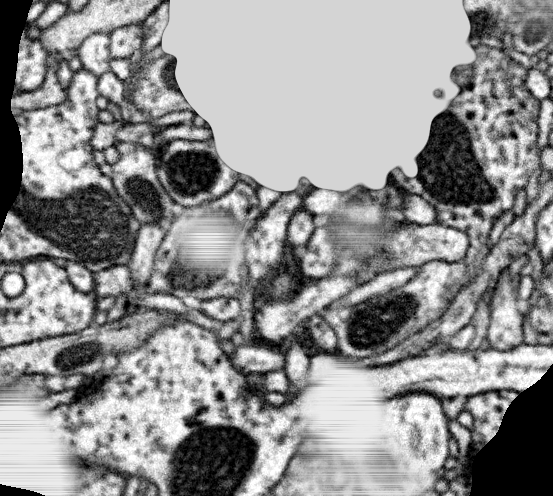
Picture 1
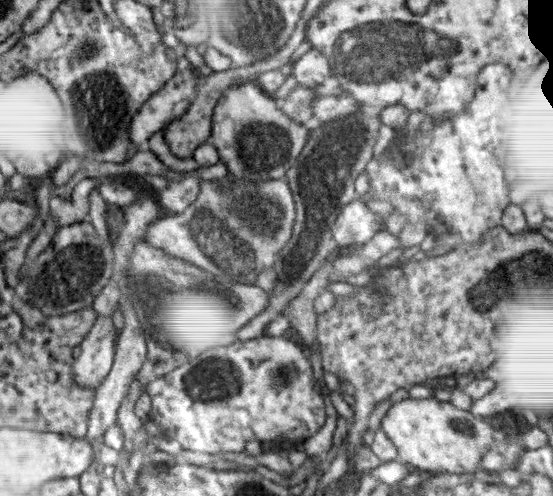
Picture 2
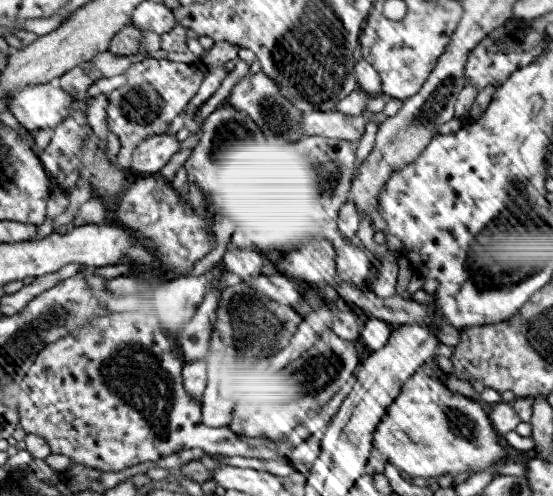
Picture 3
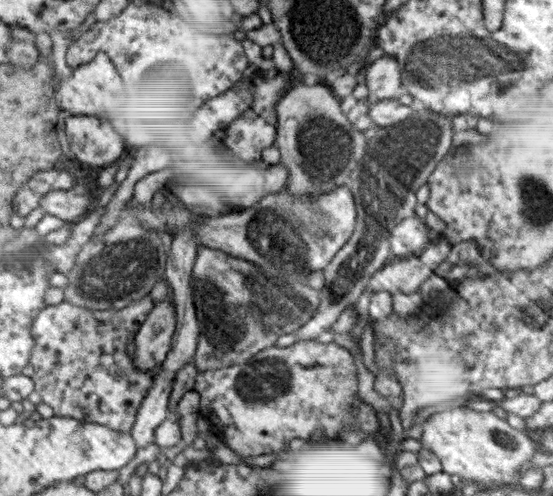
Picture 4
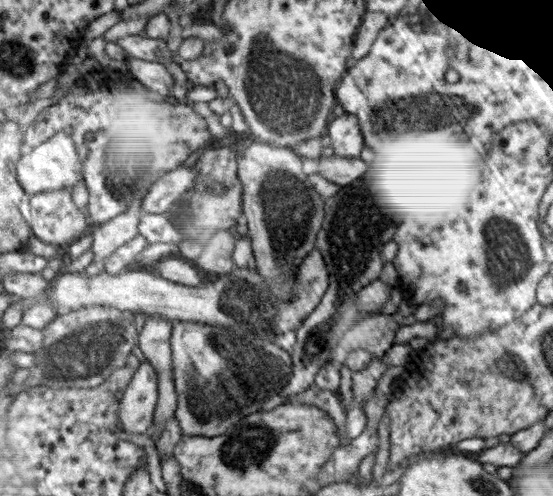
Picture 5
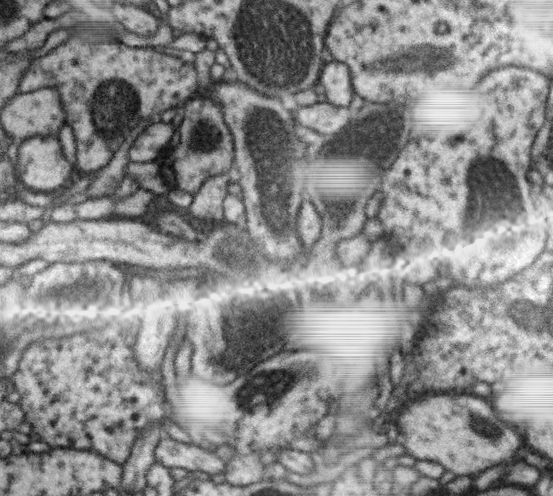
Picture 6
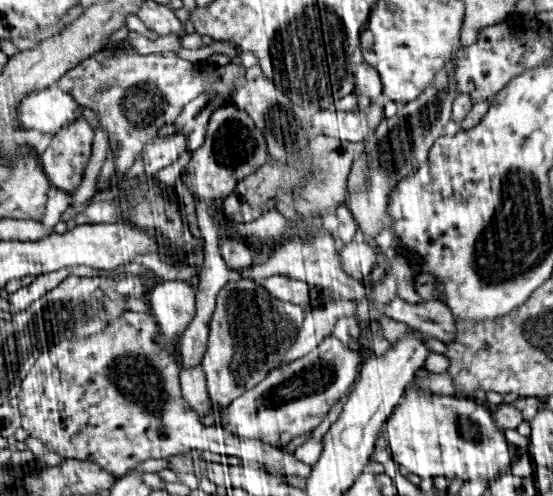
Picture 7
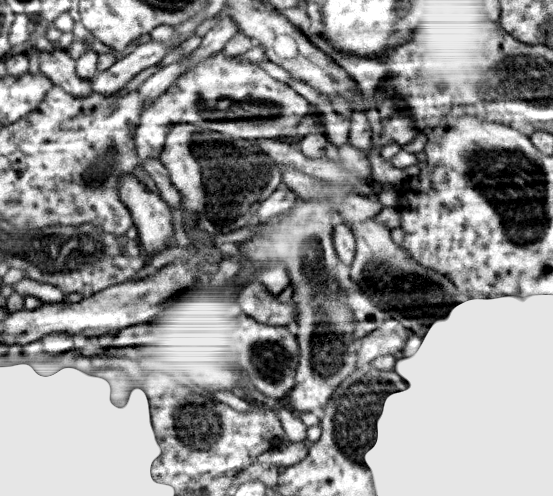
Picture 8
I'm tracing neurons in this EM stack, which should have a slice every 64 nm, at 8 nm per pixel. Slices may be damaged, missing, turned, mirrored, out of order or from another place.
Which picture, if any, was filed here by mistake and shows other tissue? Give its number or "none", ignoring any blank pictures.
none

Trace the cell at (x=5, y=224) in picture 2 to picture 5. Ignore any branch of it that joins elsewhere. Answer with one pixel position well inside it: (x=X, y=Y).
(x=26, y=285)

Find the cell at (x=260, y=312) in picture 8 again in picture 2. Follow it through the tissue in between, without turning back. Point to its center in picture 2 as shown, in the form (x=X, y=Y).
(x=178, y=196)

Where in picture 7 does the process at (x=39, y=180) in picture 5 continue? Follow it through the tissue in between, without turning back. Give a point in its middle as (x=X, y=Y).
(x=48, y=110)

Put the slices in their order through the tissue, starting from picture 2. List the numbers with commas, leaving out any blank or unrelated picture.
2, 4, 5, 6, 8, 7, 3, 1

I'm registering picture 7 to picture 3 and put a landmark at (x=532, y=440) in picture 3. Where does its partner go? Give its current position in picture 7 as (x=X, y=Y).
(x=532, y=440)

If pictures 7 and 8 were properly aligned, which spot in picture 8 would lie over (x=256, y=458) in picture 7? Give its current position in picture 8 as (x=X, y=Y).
(x=186, y=57)

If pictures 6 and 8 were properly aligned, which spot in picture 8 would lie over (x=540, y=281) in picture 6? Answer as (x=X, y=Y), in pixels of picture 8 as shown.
(x=515, y=113)

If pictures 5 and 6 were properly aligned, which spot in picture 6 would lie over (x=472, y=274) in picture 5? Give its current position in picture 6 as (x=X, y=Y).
(x=462, y=225)

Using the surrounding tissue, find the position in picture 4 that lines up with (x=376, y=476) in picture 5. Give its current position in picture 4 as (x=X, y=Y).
(x=391, y=418)

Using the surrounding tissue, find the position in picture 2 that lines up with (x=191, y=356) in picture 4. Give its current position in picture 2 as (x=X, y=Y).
(x=138, y=360)

